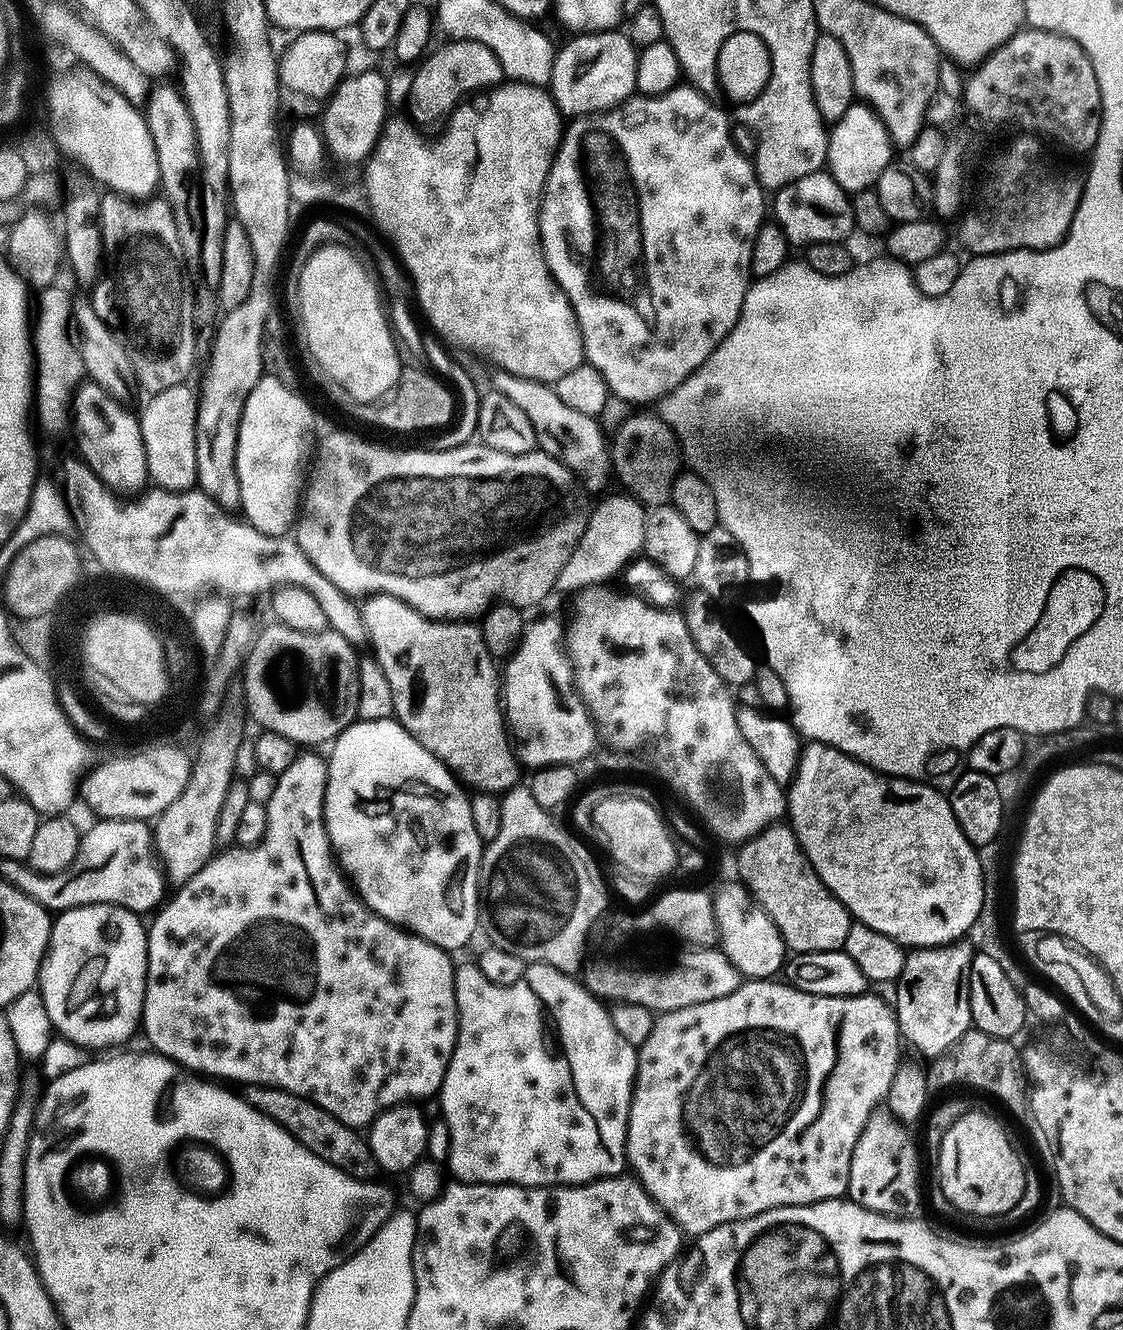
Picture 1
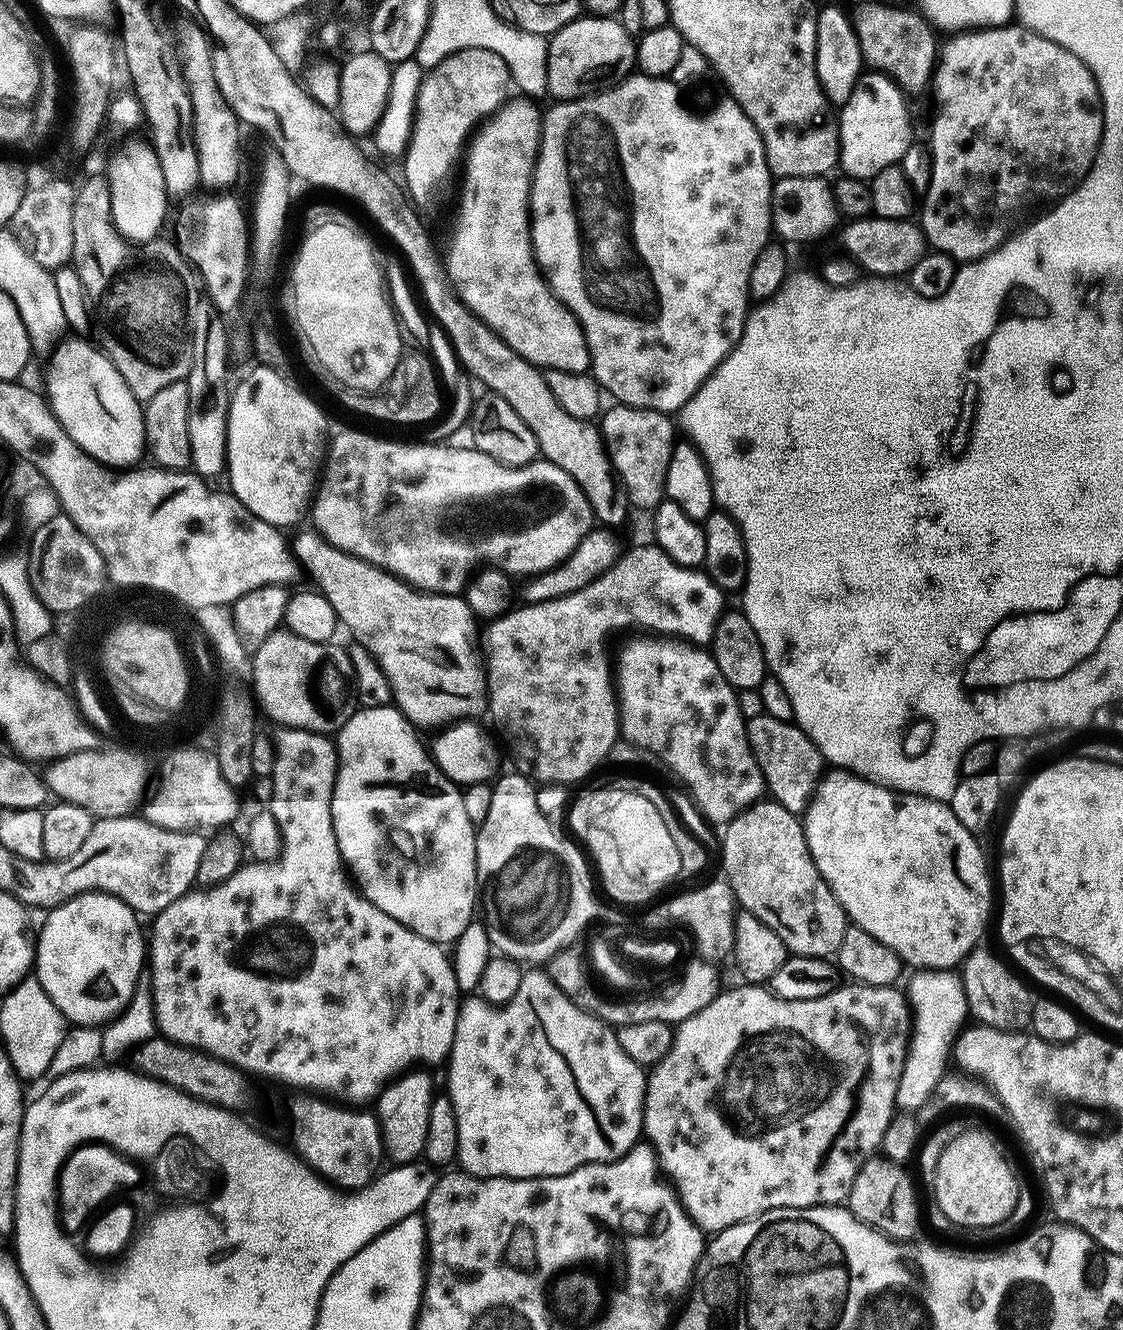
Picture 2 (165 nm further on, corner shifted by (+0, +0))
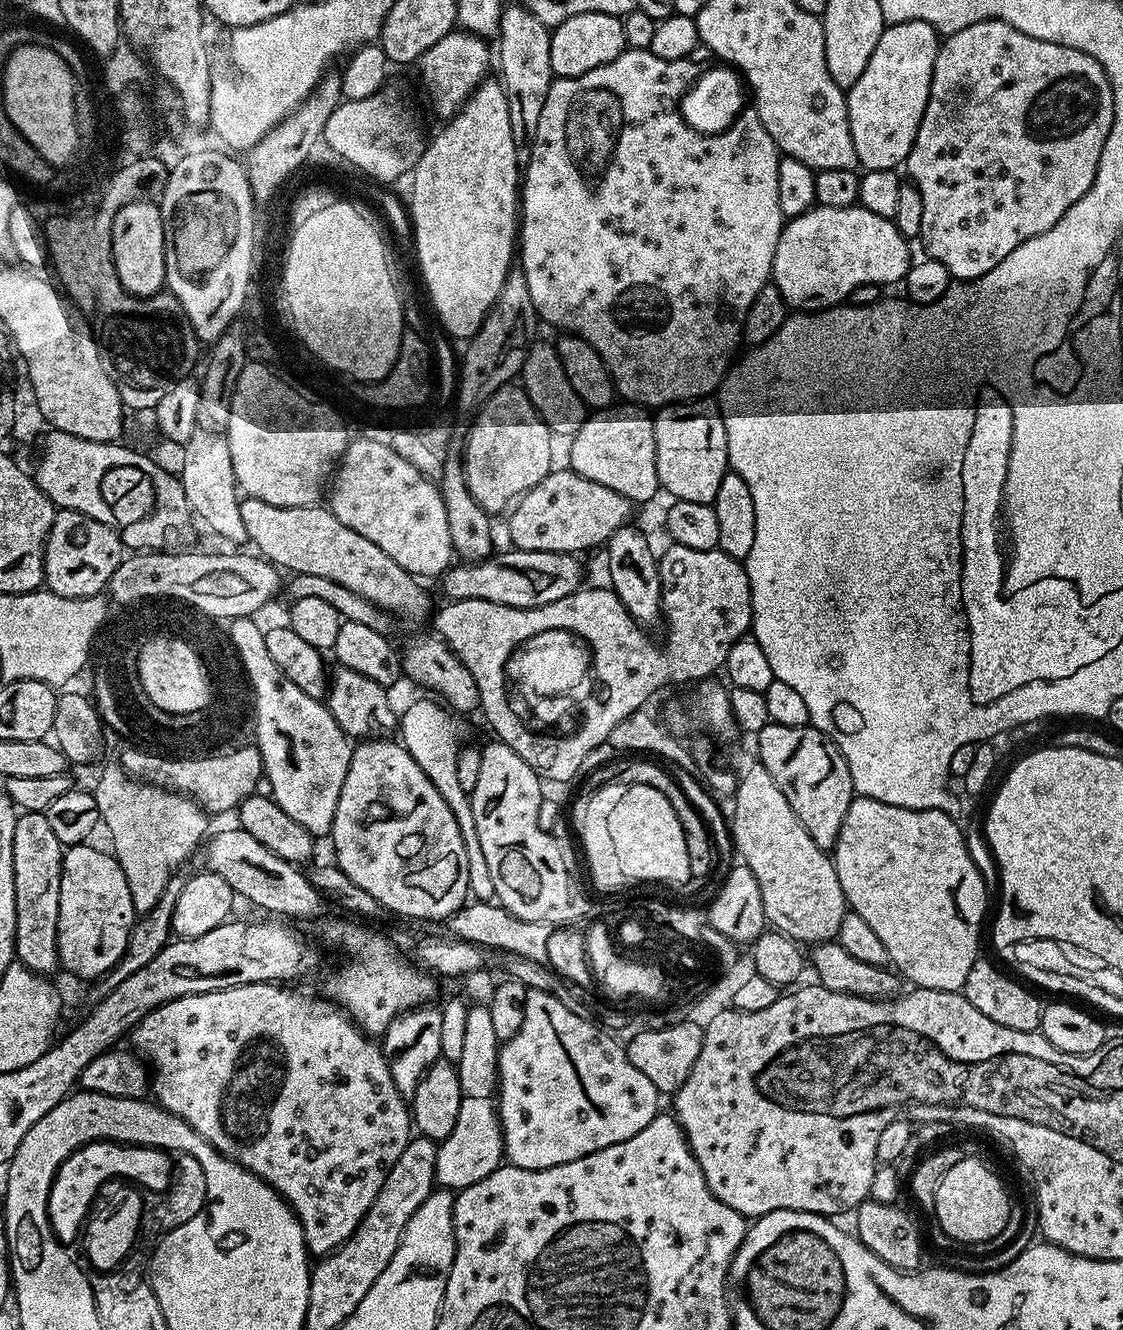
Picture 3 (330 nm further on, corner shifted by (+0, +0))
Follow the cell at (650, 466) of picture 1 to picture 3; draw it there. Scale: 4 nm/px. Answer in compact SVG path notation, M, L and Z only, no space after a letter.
M624 406L628 408L620 408L617 407L615 410L604 410L599 414L589 415L588 419L585 420L583 426L581 426L576 433L570 438L570 443L572 444L568 448L568 460L570 463L571 471L576 472L582 478L586 478L590 482L598 482L598 486L606 486L610 490L614 490L618 494L622 494L627 498L627 500L632 501L633 505L640 506L640 504L644 504L647 500L652 500L656 496L656 492L659 493L661 491L660 487L660 479L658 478L658 462L656 461L656 443L654 442L654 426L652 425L653 417L651 415L647 416L647 411L637 410L632 406Z

